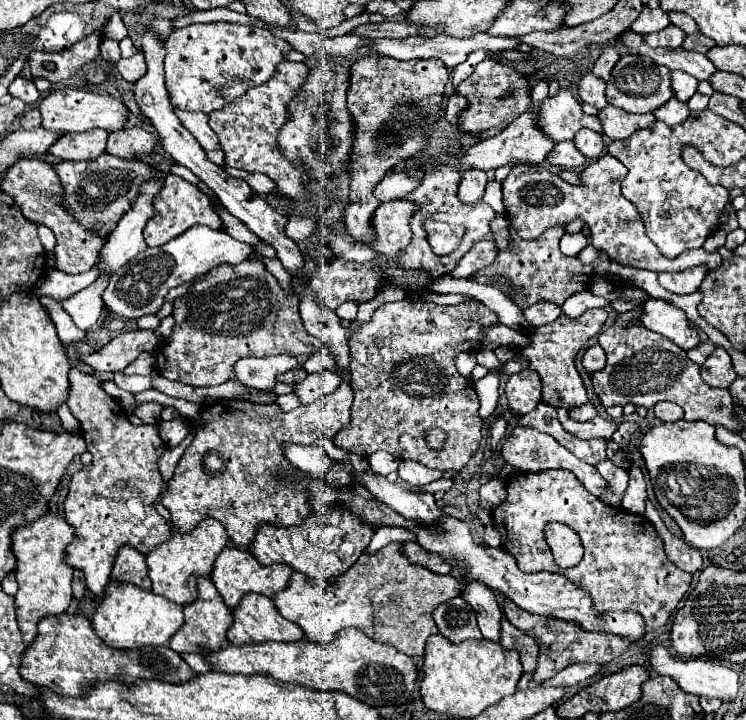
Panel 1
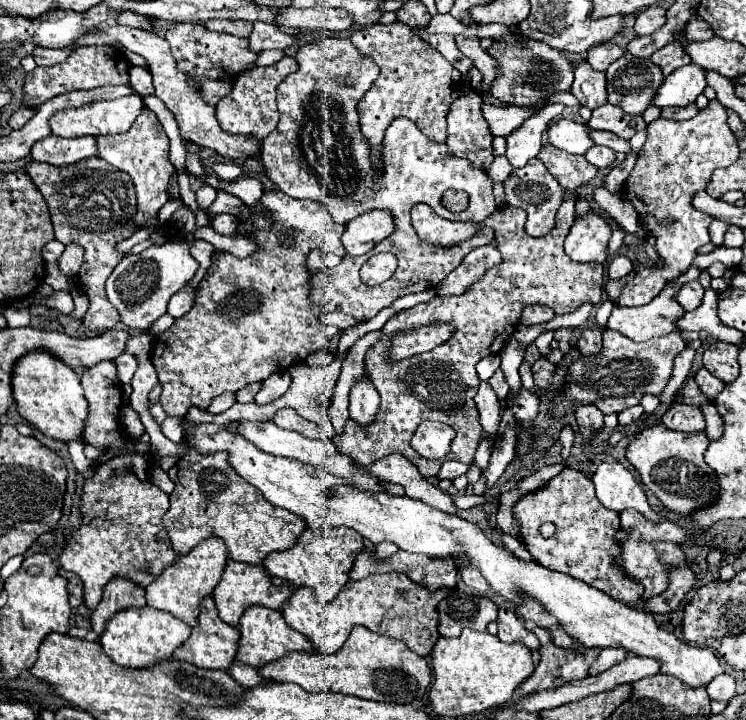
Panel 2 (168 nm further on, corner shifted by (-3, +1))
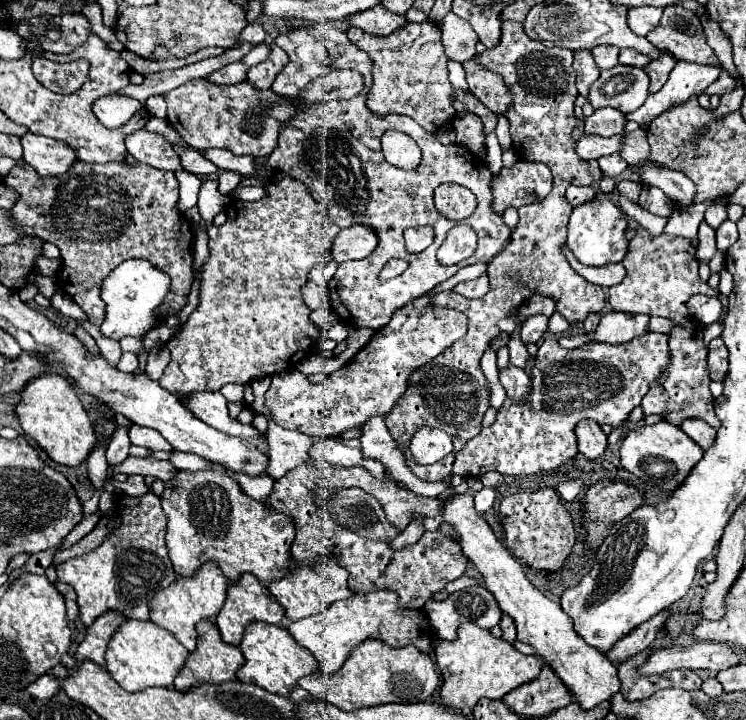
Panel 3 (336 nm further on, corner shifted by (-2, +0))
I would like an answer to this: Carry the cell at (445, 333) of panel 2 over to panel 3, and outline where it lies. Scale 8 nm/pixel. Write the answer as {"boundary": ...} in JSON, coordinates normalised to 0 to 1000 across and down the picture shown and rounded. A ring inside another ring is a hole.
{"boundary":[[[570,410],[535,429],[460,513],[428,535],[414,532],[398,513],[369,518],[355,549],[355,565],[366,574],[366,582],[382,596],[398,596],[401,601],[433,610],[457,604],[471,593],[484,593],[500,576],[516,579],[538,546],[543,546],[551,515],[583,499],[626,463],[626,440],[621,435],[583,429],[575,418],[578,413]]]}

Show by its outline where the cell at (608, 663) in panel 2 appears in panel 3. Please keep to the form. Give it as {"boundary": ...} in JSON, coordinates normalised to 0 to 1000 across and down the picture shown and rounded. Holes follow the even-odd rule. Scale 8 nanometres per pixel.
{"boundary":[[[889,849],[883,854],[878,854],[873,863],[865,863],[862,868],[851,871],[843,882],[838,882],[835,888],[830,888],[822,901],[814,907],[814,915],[824,924],[851,913],[854,907],[865,904],[870,899],[870,893],[878,888],[878,879],[883,876],[883,871],[889,871],[891,860],[894,860],[897,849]]]}

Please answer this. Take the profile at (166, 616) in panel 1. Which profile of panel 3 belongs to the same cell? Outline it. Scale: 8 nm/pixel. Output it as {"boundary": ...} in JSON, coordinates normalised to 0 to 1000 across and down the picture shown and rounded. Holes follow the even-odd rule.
{"boundary":[[[170,860],[149,885],[141,907],[143,932],[170,960],[189,960],[197,954],[229,954],[235,935],[248,921],[253,904],[248,896],[224,874],[216,874],[205,863]]]}

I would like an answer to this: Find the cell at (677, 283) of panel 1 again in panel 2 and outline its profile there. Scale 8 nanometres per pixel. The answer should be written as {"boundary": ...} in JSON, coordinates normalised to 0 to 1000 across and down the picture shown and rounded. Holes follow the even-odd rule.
{"boundary":[[[922,392],[912,400],[912,406],[906,408],[906,417],[912,419],[912,425],[917,431],[930,431],[936,428],[936,422],[941,419],[941,408],[944,408],[944,400],[938,397],[938,392]]]}

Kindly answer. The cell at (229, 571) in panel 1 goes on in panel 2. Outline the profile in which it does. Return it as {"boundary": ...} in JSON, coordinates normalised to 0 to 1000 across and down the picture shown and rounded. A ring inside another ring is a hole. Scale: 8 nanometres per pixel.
{"boundary":[[[306,778],[306,786],[298,797],[298,806],[295,811],[290,814],[284,831],[290,836],[290,844],[292,844],[292,853],[295,858],[308,867],[308,869],[319,869],[324,853],[330,850],[330,844],[335,842],[357,842],[362,847],[373,847],[378,850],[378,839],[391,828],[391,817],[386,814],[370,814],[365,811],[359,794],[351,789],[351,786],[338,786],[338,783],[324,783],[324,781],[314,781],[314,778]]]}

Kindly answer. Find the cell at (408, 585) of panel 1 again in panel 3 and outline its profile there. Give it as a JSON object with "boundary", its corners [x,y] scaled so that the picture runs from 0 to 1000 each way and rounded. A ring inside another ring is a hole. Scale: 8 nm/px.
{"boundary":[[[524,818],[476,824],[468,832],[449,835],[449,840],[425,854],[387,865],[385,874],[401,896],[412,899],[422,910],[428,918],[428,932],[436,938],[449,935],[465,915],[468,904],[489,888],[511,888],[527,899],[556,896],[567,907],[575,907],[580,893],[580,876],[572,854],[564,846],[538,846],[532,824]]]}

